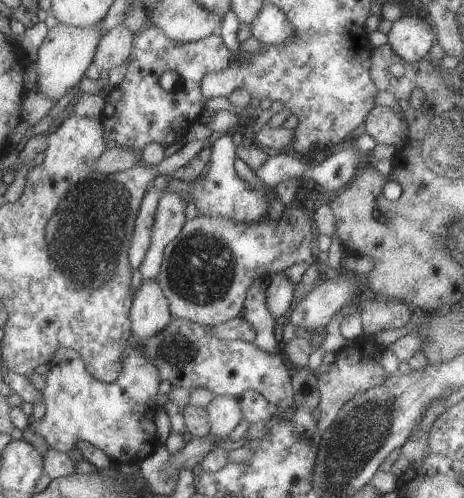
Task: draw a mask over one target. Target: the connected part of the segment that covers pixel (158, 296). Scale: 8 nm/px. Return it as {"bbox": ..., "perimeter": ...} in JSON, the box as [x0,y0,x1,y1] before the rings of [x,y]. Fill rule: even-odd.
{"bbox":[131,280,173,344],"perimeter":[[[157,280],[143,282],[131,302],[132,336],[138,344],[160,334],[173,316]]]}

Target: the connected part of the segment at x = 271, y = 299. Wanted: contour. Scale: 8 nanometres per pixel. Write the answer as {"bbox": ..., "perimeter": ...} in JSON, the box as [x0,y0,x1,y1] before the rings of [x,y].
{"bbox":[266,271,294,322],"perimeter":[[[283,271],[270,276],[266,290],[266,306],[275,320],[281,322],[291,308],[294,302],[293,292],[294,284],[290,284],[290,280],[284,276]]]}

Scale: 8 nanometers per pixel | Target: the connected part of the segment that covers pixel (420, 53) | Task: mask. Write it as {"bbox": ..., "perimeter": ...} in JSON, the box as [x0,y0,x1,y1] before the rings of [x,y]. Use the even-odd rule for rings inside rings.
{"bbox":[387,14,437,63],"perimeter":[[[416,14],[404,15],[396,20],[387,36],[394,52],[408,63],[426,58],[437,39],[427,18]]]}

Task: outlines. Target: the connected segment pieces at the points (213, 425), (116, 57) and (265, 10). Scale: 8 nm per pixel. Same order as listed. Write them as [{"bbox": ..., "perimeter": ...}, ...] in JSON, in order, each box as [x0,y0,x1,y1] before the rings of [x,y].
[{"bbox":[205,396,243,438],"perimeter":[[[215,396],[205,407],[208,414],[209,434],[216,438],[228,437],[243,421],[242,410],[236,396]]]},{"bbox":[94,23,134,71],"perimeter":[[[124,23],[103,34],[94,63],[100,71],[122,66],[132,55],[134,36]]]},{"bbox":[251,2,294,46],"perimeter":[[[265,2],[260,14],[251,24],[252,36],[263,46],[282,46],[294,36],[292,22],[278,7]]]}]

